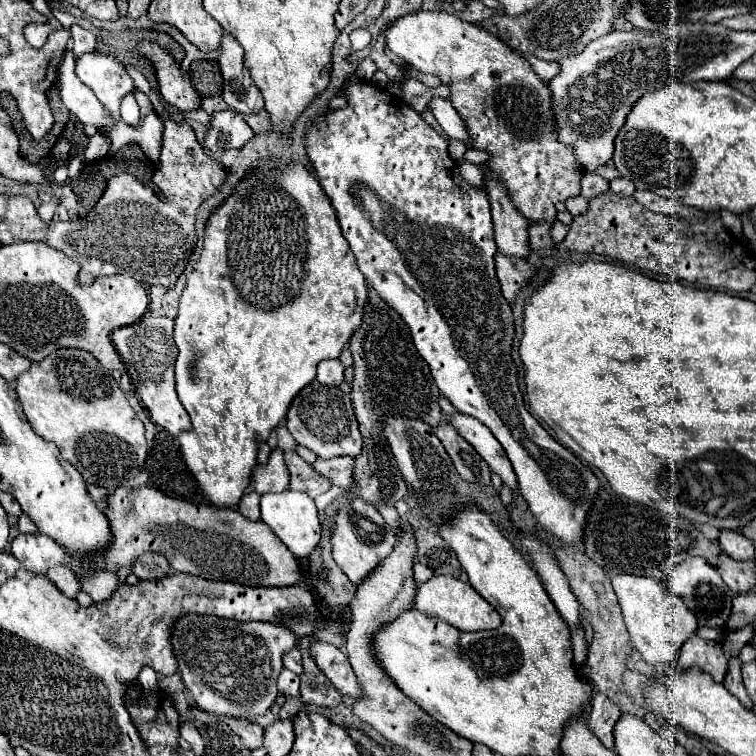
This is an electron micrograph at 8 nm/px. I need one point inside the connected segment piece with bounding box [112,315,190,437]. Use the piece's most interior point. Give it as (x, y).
(147, 349)

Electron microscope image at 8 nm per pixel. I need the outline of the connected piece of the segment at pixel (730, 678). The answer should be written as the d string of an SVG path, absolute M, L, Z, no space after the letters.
M730 659L728 661L730 667L728 667L728 673L726 673L726 679L724 679L724 687L740 699L740 703L744 705L744 709L752 709L752 701L750 697L746 695L746 689L744 689L744 683L742 683L742 675L740 675L740 659Z

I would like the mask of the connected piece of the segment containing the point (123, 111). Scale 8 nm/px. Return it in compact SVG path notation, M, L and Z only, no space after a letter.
M128 95L124 97L124 103L120 105L120 117L124 123L128 125L136 125L138 119L140 119L140 109L138 109L138 103L134 99L134 95Z

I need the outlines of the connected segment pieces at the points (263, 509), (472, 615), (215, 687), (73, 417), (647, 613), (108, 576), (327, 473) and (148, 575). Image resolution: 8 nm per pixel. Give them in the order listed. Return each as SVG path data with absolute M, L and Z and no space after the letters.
M286 489L282 493L266 493L266 495L262 495L260 497L260 513L262 513L262 521L272 529L272 533L276 533L276 537L298 559L308 557L308 553L312 553L314 545L320 541L320 519L318 519L316 505L302 491Z
M436 575L416 589L416 609L450 623L460 631L490 631L490 629L498 629L502 623L496 609L490 603L486 603L470 587L470 583L462 583L460 579L448 575Z
M182 617L174 629L174 655L178 661L178 673L182 675L184 685L194 697L198 709L204 709L212 715L232 713L240 717L262 715L276 699L276 677L282 671L282 655L286 649L296 645L296 635L276 623L240 623L240 621L226 621L216 617Z
M62 347L50 353L46 359L34 363L26 373L22 373L16 379L16 393L32 429L46 441L56 443L62 459L76 467L76 471L80 471L86 485L116 489L120 485L130 483L142 469L146 459L144 425L136 417L134 409L128 405L112 373L106 367L102 367L90 351Z
M614 575L610 581L616 591L618 603L622 607L624 623L630 633L634 649L652 667L662 667L672 663L678 657L678 651L684 645L684 641L696 635L698 631L696 615L684 605L684 601L680 601L680 597L668 593L662 581L638 575Z
M96 571L90 573L88 579L82 579L82 589L94 599L94 603L108 601L120 589L120 585L120 577L112 571Z
M334 457L328 461L316 461L314 471L322 477L326 477L332 485L336 487L348 487L352 485L352 469L354 469L354 459L352 457Z
M144 553L142 557L138 557L138 561L132 567L132 573L140 579L140 581L158 581L168 577L170 565L166 561L164 555L158 553Z

